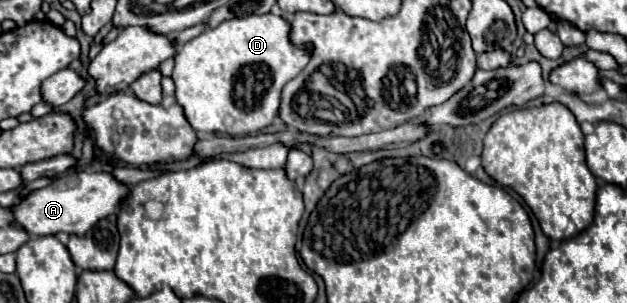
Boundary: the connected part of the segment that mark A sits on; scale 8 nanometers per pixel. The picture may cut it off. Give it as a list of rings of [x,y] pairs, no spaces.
[[[66,173],[60,179],[54,179],[48,187],[32,191],[26,199],[20,199],[16,209],[16,221],[28,233],[34,235],[56,235],[58,231],[66,231],[68,235],[84,235],[96,221],[118,211],[120,203],[130,195],[130,187],[120,183],[112,173]]]

